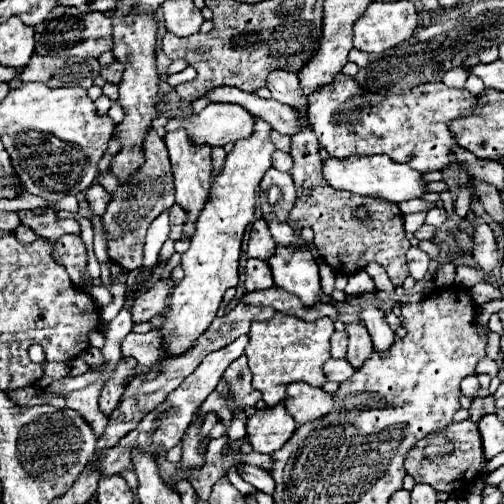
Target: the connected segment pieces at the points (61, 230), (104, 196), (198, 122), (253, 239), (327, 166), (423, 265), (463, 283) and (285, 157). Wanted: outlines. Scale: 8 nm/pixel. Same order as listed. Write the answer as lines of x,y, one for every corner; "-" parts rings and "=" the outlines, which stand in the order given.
23,210
19,212
19,216
21,216
21,224
33,228
37,236
47,238
47,240
57,240
63,234
79,234
79,222
75,218
59,220
49,210
43,216
35,216
31,210
=
97,182
97,184
93,184
87,192
85,192
85,198
87,198
87,202
91,204
91,208
95,210
95,214
99,214
99,216
103,216
103,212
107,210
107,206
109,206
109,202
111,202
111,194
=
209,104
201,114
185,120
169,120
165,130
185,128
195,144
225,146
251,136
255,116
239,104
=
263,218
255,220
253,228
251,228
251,236
249,236
249,242
251,242
251,250
247,252
251,258
259,258
259,260
269,260
273,254
275,254
275,248
277,244
273,242
271,234
269,234
269,226
=
377,154
377,156
351,156
347,160
337,160
329,158
323,161
323,175
330,186
339,190
349,190
353,194
361,196
373,196
373,198
383,198
391,200
395,204
411,200
411,198
421,198
427,192
427,182
423,180
423,174
413,170
407,162
395,162
389,156
=
411,246
407,252
407,264
409,264
409,272
415,280
423,280
427,276
427,268
429,268
429,256
419,248
419,246
=
463,264
457,266
457,276
455,276
455,284
457,286
471,290
477,282
483,282
483,280
485,280
485,272
481,268
477,268
477,266
463,266
=
273,152
273,166
281,172
289,172
293,168
293,156
289,152

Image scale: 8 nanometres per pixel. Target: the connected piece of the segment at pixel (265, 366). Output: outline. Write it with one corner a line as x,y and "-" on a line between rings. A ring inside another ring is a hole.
277,312
267,322
251,322
251,340
245,348
245,356
249,358
249,368
253,374
253,388
261,390
267,406
281,402
291,382
307,382
311,386
323,386
327,382
323,364
329,360
329,338
333,332
333,320
329,318
305,322
301,318

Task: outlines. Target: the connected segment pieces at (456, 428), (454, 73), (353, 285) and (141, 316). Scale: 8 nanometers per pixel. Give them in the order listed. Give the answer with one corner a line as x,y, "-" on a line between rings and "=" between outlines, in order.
471,420
453,422
447,428
425,436
415,444
415,448
411,448
405,460
407,474
413,476
415,482
425,482
435,490
447,494
467,488
473,480
477,480
477,476
485,466
487,466
487,458
483,456
481,434
477,430
477,424
=
463,66
451,68
443,76
443,84
447,84
449,88
465,88
465,82
467,82
467,68
463,68
=
359,270
353,276
349,276
349,284
345,288
347,296
363,296
367,292
375,292
375,284
365,270
=
169,276
169,278
157,280
149,290
137,294
133,300
133,308
131,308
133,322
137,324
149,322
153,316
161,314
167,308
167,300
173,288
175,288
175,278

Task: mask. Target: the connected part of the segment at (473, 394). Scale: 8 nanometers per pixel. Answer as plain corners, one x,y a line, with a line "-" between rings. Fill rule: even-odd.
471,374
471,376
467,376
463,382
461,382
461,392
467,396
467,398
477,398
477,392
481,390
481,386
479,386
479,382
477,382
477,376
475,374

